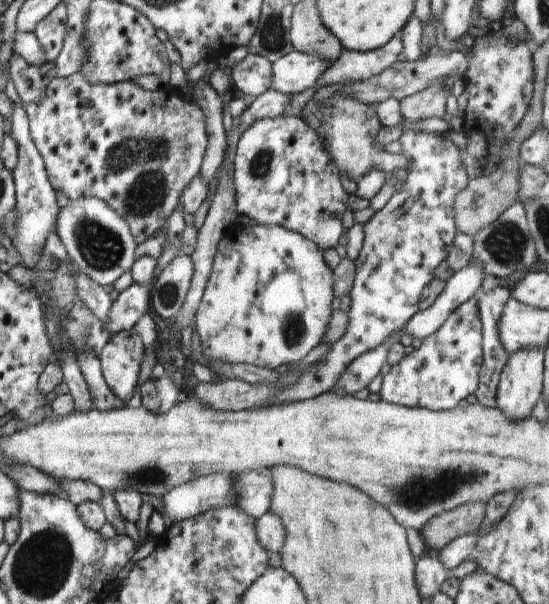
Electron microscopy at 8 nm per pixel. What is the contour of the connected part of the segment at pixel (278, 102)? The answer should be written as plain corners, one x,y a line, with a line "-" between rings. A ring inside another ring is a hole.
269,88
263,94
254,98
254,101
242,113
243,116
239,118
241,130
249,128
251,124
257,122
263,117
278,117
284,114
288,109
291,96
283,94
282,92
274,91

